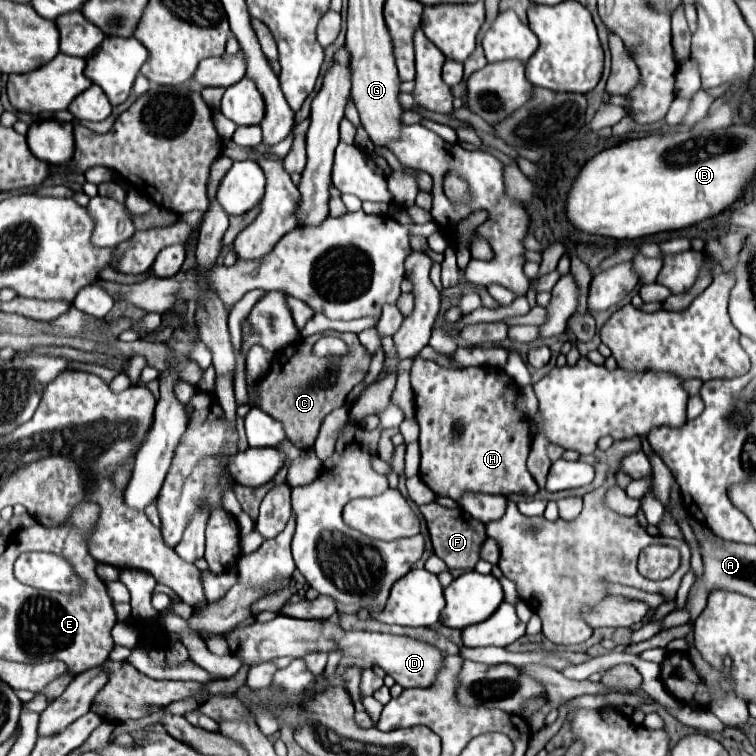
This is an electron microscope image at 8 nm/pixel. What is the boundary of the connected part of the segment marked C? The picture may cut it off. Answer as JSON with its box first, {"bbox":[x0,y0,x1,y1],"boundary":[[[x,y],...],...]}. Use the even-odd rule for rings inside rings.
{"bbox":[245,332,371,450],"boundary":[[[325,332],[325,334],[313,334],[301,338],[295,344],[281,350],[273,358],[269,374],[255,386],[255,398],[247,396],[245,400],[247,406],[257,406],[263,412],[271,414],[275,420],[279,420],[287,432],[287,438],[301,450],[313,446],[325,416],[345,404],[347,394],[353,390],[353,386],[363,382],[371,364],[371,352],[361,346],[357,334],[337,334],[337,332]],[[325,334],[335,334],[343,338],[349,346],[349,356],[335,362],[317,360],[311,354],[311,348]],[[333,374],[335,374],[335,384],[333,384]]]}

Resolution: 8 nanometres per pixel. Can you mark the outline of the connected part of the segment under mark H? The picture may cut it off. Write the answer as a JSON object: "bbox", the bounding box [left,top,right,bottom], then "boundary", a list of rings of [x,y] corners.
{"bbox":[411,360,539,500],"boundary":[[[417,360],[411,368],[411,386],[413,386],[413,392],[415,392],[415,414],[417,414],[417,422],[421,426],[421,436],[419,436],[419,444],[421,444],[421,480],[431,488],[435,490],[435,494],[441,494],[441,496],[449,496],[453,500],[457,500],[463,492],[471,490],[471,492],[485,492],[485,494],[503,494],[503,496],[509,496],[509,494],[523,494],[523,496],[535,496],[539,486],[537,482],[533,480],[533,476],[529,474],[525,462],[527,462],[527,456],[529,456],[529,448],[531,448],[531,442],[529,442],[529,424],[527,424],[527,418],[515,408],[515,400],[517,400],[517,386],[515,390],[507,390],[507,384],[509,384],[509,378],[507,374],[499,372],[499,370],[493,370],[493,368],[465,368],[465,370],[445,370],[441,368],[439,364],[419,364],[421,360]]]}

